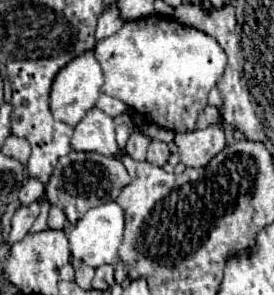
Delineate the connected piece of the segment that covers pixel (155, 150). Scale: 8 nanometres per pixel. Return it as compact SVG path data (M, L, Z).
M151 141L149 145L149 153L147 153L147 161L151 165L157 165L157 167L163 167L169 159L169 147L161 141Z

